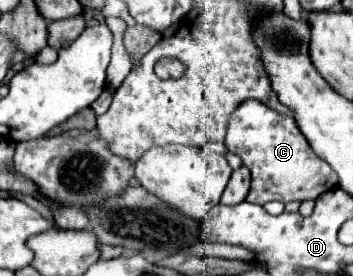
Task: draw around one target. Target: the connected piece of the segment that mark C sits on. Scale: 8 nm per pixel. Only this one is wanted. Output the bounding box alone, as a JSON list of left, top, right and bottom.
[225,100,337,204]

